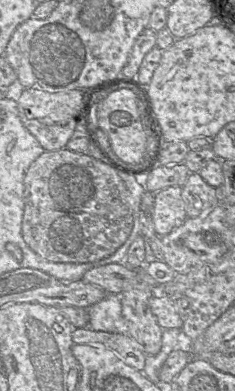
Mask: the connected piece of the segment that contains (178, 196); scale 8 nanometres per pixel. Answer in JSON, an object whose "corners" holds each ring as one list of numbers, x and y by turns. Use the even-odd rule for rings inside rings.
{"corners":[[173,186,154,194,154,229,158,236,168,235,187,219,182,187]]}

